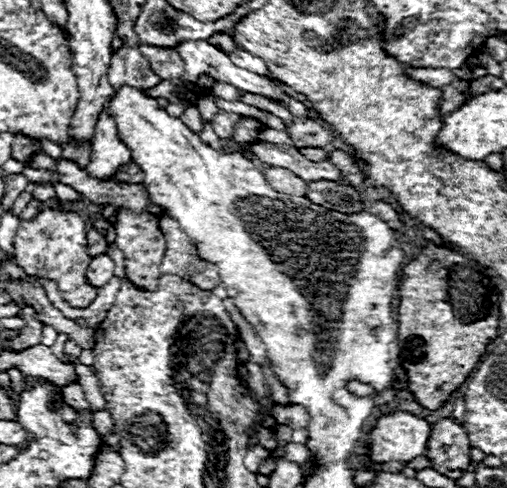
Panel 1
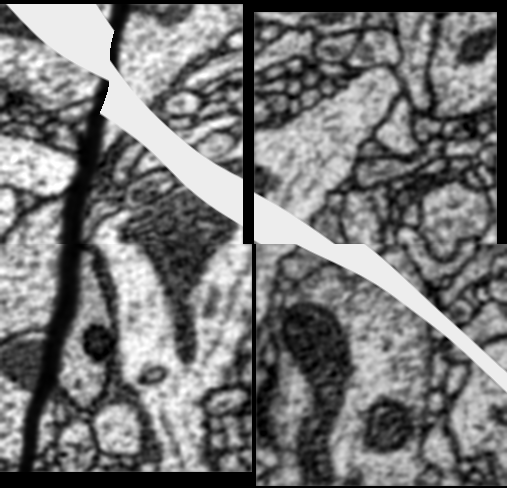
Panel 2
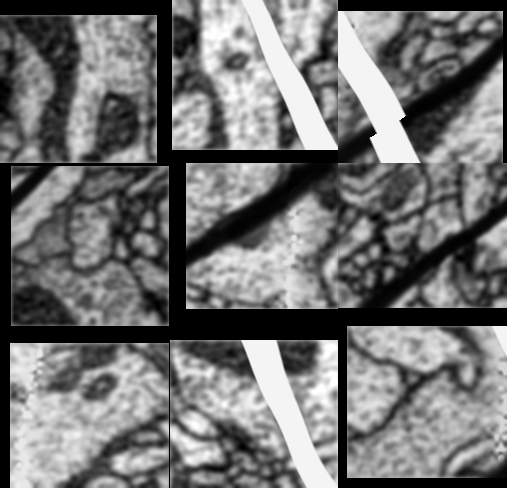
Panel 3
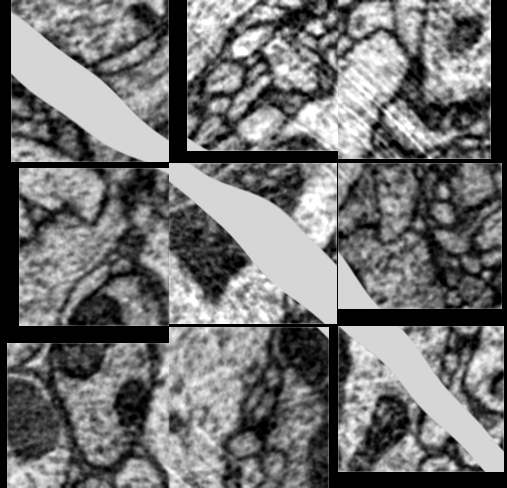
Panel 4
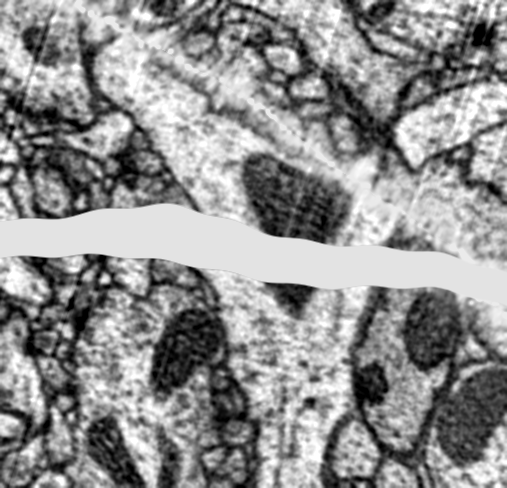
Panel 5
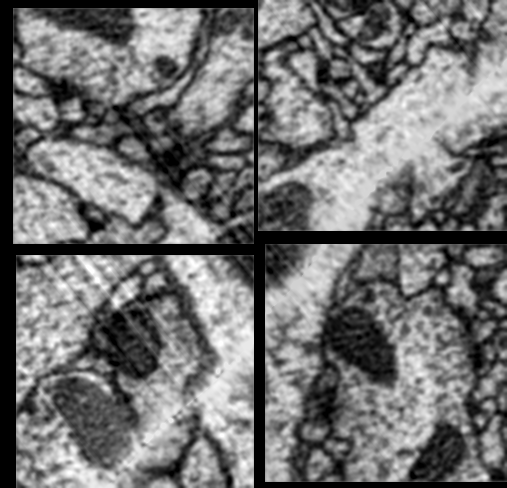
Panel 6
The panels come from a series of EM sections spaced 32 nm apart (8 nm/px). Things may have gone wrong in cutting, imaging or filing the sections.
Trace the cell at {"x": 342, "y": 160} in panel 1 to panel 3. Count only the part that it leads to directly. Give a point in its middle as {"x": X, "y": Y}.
{"x": 407, "y": 56}

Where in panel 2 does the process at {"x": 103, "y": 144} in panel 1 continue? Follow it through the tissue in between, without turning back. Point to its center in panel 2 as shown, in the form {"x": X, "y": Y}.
{"x": 395, "y": 134}

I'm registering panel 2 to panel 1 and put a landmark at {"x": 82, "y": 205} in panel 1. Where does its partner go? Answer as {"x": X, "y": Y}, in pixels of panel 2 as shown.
{"x": 422, "y": 177}

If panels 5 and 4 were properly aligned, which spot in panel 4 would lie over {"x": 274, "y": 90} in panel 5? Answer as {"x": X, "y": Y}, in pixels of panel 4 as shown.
{"x": 250, "y": 78}

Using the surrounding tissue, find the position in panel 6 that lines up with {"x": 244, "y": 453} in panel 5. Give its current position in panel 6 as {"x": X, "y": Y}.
{"x": 307, "y": 450}

